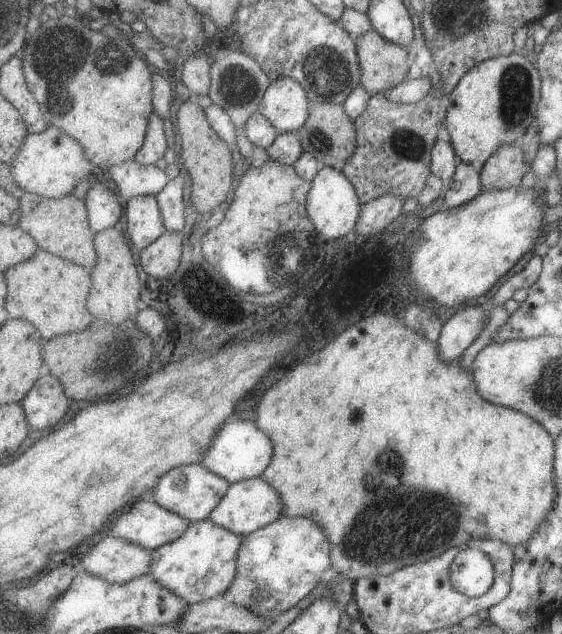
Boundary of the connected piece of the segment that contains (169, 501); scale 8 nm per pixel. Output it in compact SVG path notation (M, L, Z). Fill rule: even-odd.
M194 464L194 466L182 466L172 470L172 474L164 476L158 488L152 493L152 499L158 504L189 518L192 522L205 521L211 518L212 513L227 497L233 484L228 478L216 474L206 465Z

